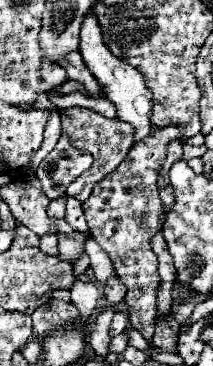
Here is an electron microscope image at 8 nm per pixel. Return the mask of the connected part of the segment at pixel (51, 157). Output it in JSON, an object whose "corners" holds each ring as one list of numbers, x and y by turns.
{"corners":[[63,136,53,152,47,154,43,164,37,168,37,178,43,184,45,196,49,200,63,198,67,186,81,176,87,168,91,168,93,158,89,154,81,154,69,144,69,138]]}

